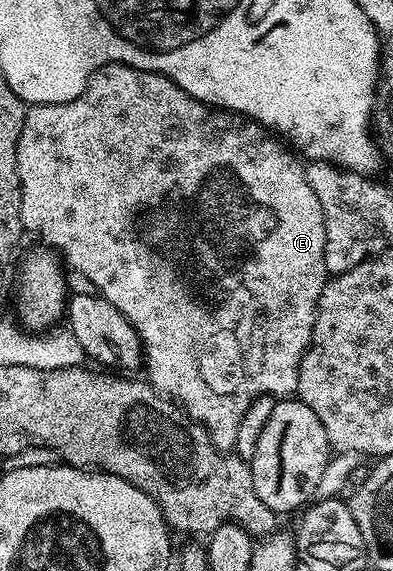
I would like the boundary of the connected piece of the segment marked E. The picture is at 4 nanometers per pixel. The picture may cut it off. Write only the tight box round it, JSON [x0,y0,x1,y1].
[17,65,329,451]

